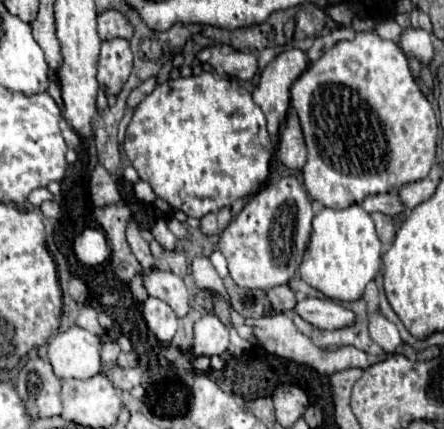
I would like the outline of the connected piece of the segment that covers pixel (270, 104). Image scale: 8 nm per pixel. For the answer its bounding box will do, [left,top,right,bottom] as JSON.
[253,48,305,140]

